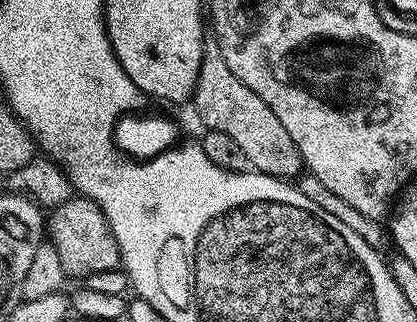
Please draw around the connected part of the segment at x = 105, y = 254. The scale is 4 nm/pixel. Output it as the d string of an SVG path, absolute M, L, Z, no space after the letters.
M71 196L64 204L53 207L48 214L48 241L54 246L56 256L60 256L60 264L64 264L64 272L71 279L82 278L82 280L86 280L96 272L119 269L118 245L112 236L104 212L91 198Z

